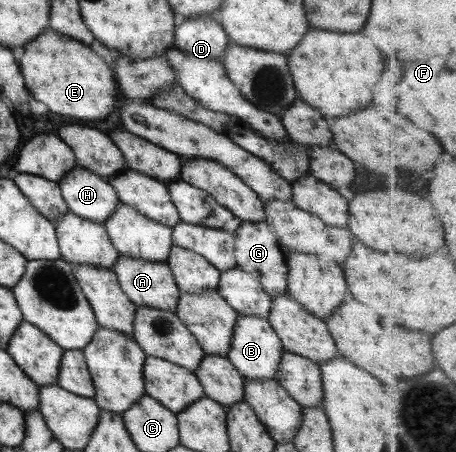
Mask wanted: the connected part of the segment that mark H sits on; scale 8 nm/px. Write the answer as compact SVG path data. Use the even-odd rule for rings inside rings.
M85 168L70 169L57 183L68 211L93 223L103 224L120 203L106 179Z

